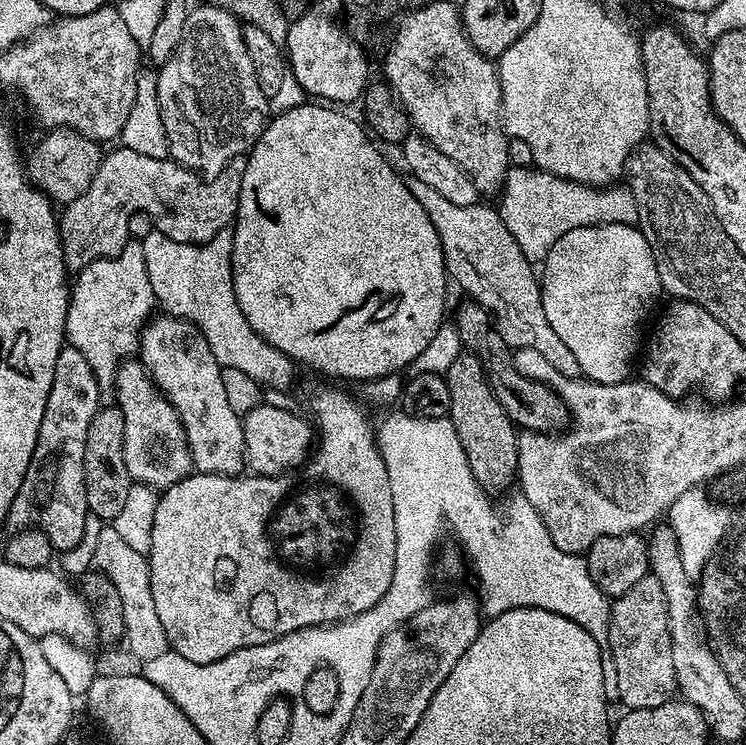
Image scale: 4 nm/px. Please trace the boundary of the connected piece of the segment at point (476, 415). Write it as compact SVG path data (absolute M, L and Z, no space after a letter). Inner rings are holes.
M461 351L459 355L449 362L446 371L450 386L448 416L454 422L458 442L462 442L462 450L466 450L466 462L477 482L489 494L507 493L507 488L511 484L513 487L518 480L518 429L506 410L502 410L502 402L498 402L486 378L486 370L482 370L482 362L469 352Z

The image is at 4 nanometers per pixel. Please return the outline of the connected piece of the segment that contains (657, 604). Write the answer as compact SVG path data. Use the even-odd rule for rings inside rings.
M651 574L638 578L638 582L634 582L634 586L630 586L630 590L626 590L626 594L615 597L611 601L612 613L610 614L610 656L614 658L614 666L618 670L618 694L620 695L619 703L625 704L625 709L633 708L658 707L663 703L671 701L677 695L676 675L674 674L674 654L672 653L672 639L670 638L670 618L666 610L666 594L662 591L662 582L658 582L658 578Z

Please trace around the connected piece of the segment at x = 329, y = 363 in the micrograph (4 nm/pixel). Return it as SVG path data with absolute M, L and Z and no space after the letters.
M308 102L312 104L300 104L297 108L288 108L281 116L273 115L269 119L268 124L262 130L262 134L256 139L256 144L251 152L247 153L248 161L246 162L246 174L242 174L242 190L240 191L240 201L238 202L238 210L236 211L236 219L232 228L232 237L234 238L234 246L232 247L232 281L234 282L234 294L238 298L238 306L242 310L242 314L246 314L246 322L250 322L250 326L254 326L254 330L266 342L270 342L270 346L274 346L278 350L282 350L282 354L286 354L297 365L305 364L308 368L313 368L316 372L321 372L324 376L337 376L340 380L356 380L355 382L363 382L366 380L376 380L380 376L385 376L391 372L403 373L407 364L412 364L424 350L431 346L432 339L440 332L440 323L444 320L444 295L448 292L448 284L450 288L450 277L444 266L444 255L442 254L442 242L438 238L438 230L434 230L434 222L430 222L430 218L426 218L426 210L422 210L422 206L418 206L418 198L414 198L414 194L410 194L407 179L392 169L392 164L375 148L373 137L366 131L365 125L359 119L351 120L348 116L343 116L343 111L337 110L332 106L325 106L320 102Z

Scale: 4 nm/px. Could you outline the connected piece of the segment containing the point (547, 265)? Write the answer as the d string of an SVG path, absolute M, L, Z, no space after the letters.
M595 224L562 234L562 238L554 242L550 254L542 261L540 293L542 310L546 310L550 330L562 338L587 379L594 384L621 384L629 379L632 359L635 356L637 359L642 348L644 319L651 314L656 299L662 296L656 259L650 250L650 242L646 242L639 227L630 224Z

